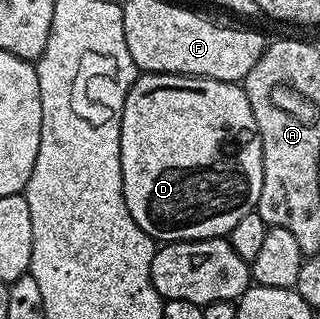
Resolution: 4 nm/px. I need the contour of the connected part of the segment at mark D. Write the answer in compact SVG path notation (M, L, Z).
M141 74L132 82L132 88L128 90L126 97L126 105L122 109L120 164L124 196L130 209L130 217L134 217L134 221L151 239L156 240L157 244L182 243L189 239L219 239L227 236L242 217L256 210L256 202L262 193L262 141L243 86L240 83L202 79L199 75Z

